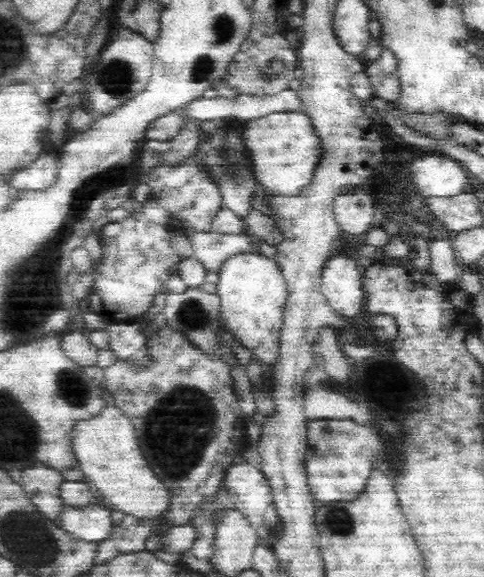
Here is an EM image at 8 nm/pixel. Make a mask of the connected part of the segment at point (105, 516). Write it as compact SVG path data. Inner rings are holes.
M102 501L82 507L66 504L56 522L69 537L86 542L108 540L117 527L111 519L111 508Z

